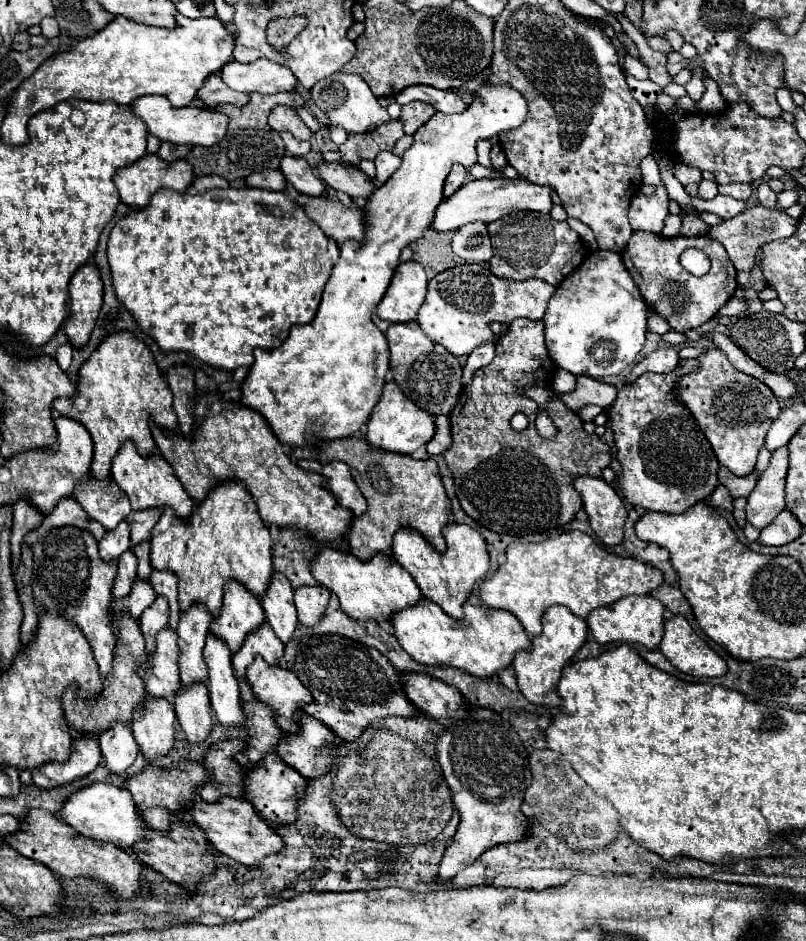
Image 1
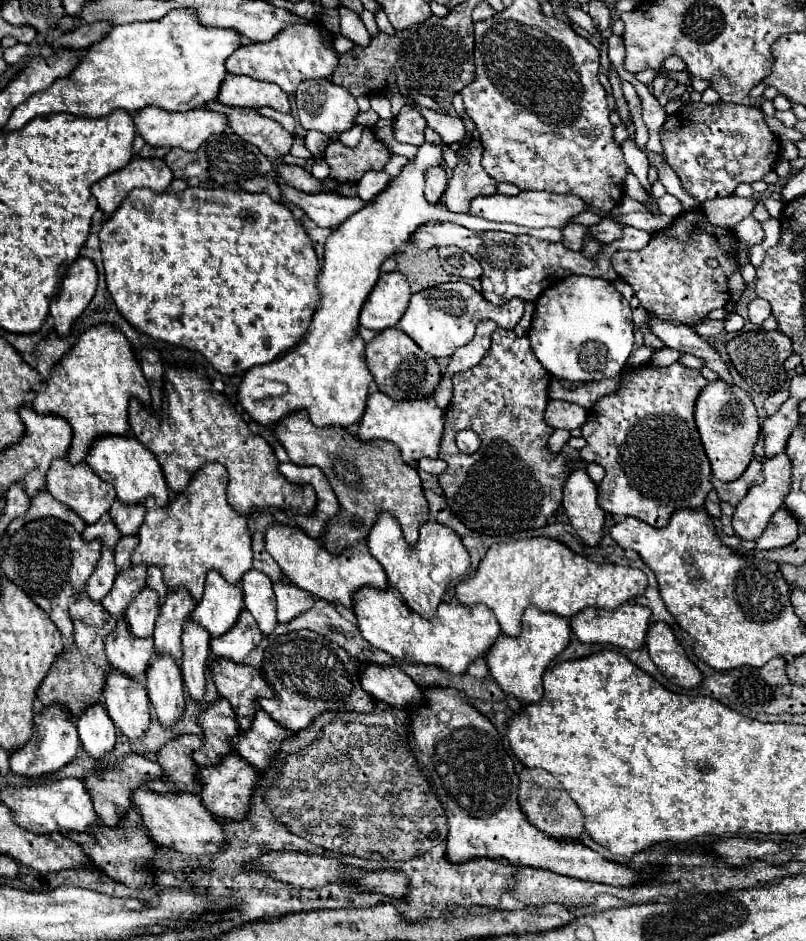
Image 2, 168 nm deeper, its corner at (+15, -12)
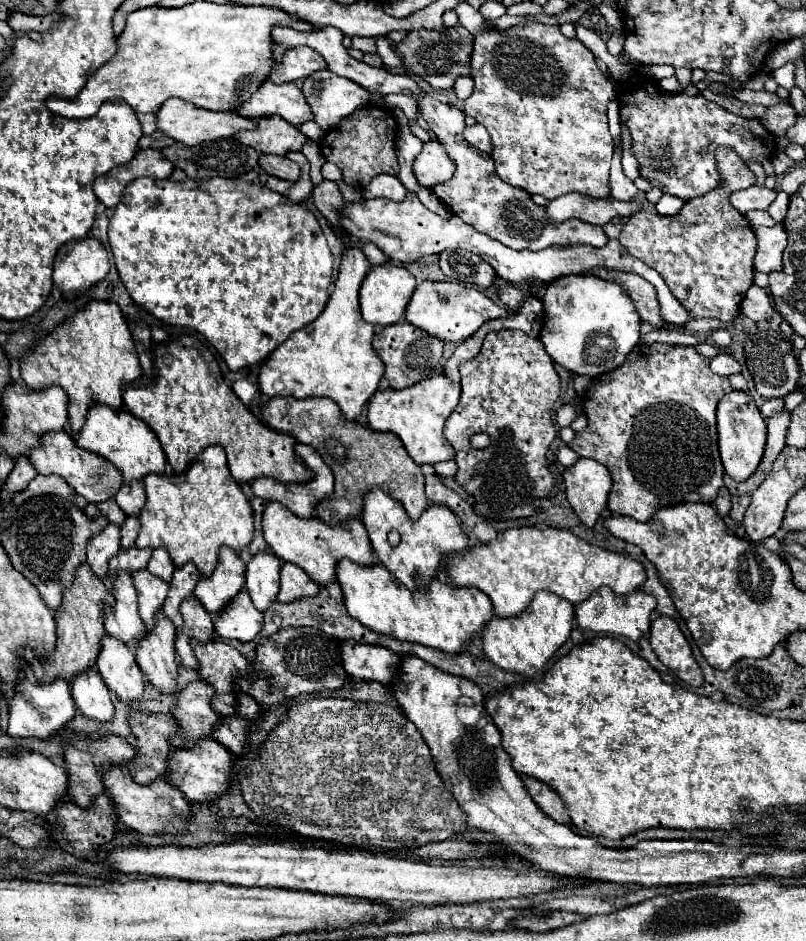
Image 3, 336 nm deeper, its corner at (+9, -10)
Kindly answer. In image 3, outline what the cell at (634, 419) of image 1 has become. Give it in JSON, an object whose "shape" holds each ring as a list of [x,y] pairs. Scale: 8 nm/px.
{"shape":[[[637,344],[635,350],[631,350],[631,354],[627,356],[627,360],[623,362],[623,366],[619,366],[613,372],[601,374],[597,378],[593,378],[593,386],[583,394],[583,406],[585,406],[585,416],[587,416],[587,430],[579,432],[573,442],[569,444],[569,448],[573,452],[577,452],[583,458],[591,458],[599,464],[603,464],[613,478],[613,488],[609,492],[609,510],[623,514],[623,516],[631,516],[639,522],[649,522],[653,518],[653,514],[663,508],[663,506],[673,506],[673,504],[683,504],[683,502],[713,502],[717,496],[717,490],[723,486],[723,466],[721,466],[721,458],[719,458],[719,450],[717,450],[717,430],[715,430],[715,408],[719,398],[723,398],[723,394],[731,392],[731,384],[725,376],[713,374],[709,368],[709,360],[701,354],[695,352],[693,346],[669,346],[669,344],[651,344],[651,346],[643,346]]]}

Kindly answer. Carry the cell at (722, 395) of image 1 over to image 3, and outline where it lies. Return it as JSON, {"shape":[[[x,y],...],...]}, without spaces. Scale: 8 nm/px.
{"shape":[[[733,390],[725,394],[717,404],[717,436],[719,436],[719,454],[723,460],[725,474],[733,480],[747,480],[759,466],[765,450],[765,420],[749,392]]]}

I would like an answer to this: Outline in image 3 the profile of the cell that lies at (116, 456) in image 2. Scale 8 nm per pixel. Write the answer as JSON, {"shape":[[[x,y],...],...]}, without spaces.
{"shape":[[[93,406],[89,410],[85,426],[75,436],[75,442],[79,448],[89,450],[89,452],[109,460],[123,474],[125,484],[131,484],[135,480],[143,480],[149,474],[163,474],[165,466],[167,466],[165,452],[163,452],[157,436],[149,430],[147,424],[143,424],[143,420],[135,418],[127,410],[111,412],[109,408]]]}

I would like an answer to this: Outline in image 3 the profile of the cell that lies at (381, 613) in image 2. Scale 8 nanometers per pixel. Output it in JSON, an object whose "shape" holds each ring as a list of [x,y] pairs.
{"shape":[[[341,560],[337,566],[337,580],[343,590],[347,612],[365,628],[395,640],[437,648],[445,654],[461,652],[467,642],[481,634],[495,616],[491,600],[481,590],[451,588],[435,580],[431,582],[429,590],[411,592],[381,564],[357,566],[355,562]]]}

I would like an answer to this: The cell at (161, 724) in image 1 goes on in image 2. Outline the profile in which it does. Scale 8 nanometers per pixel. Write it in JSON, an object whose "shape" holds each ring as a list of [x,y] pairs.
{"shape":[[[113,668],[113,672],[109,672],[109,680],[105,680],[103,702],[121,734],[129,740],[145,734],[151,720],[151,708],[143,684],[133,684],[129,676],[121,676],[121,672],[115,672]]]}

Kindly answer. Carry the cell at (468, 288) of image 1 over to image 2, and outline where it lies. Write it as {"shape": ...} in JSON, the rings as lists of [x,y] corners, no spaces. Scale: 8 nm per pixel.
{"shape":[[[447,282],[427,290],[421,290],[411,296],[409,308],[399,320],[399,328],[405,330],[423,352],[433,358],[449,358],[459,346],[465,346],[475,336],[475,326],[481,320],[495,320],[501,328],[513,330],[521,320],[525,310],[523,300],[511,300],[503,306],[495,306],[485,300],[471,284],[467,282]]]}

